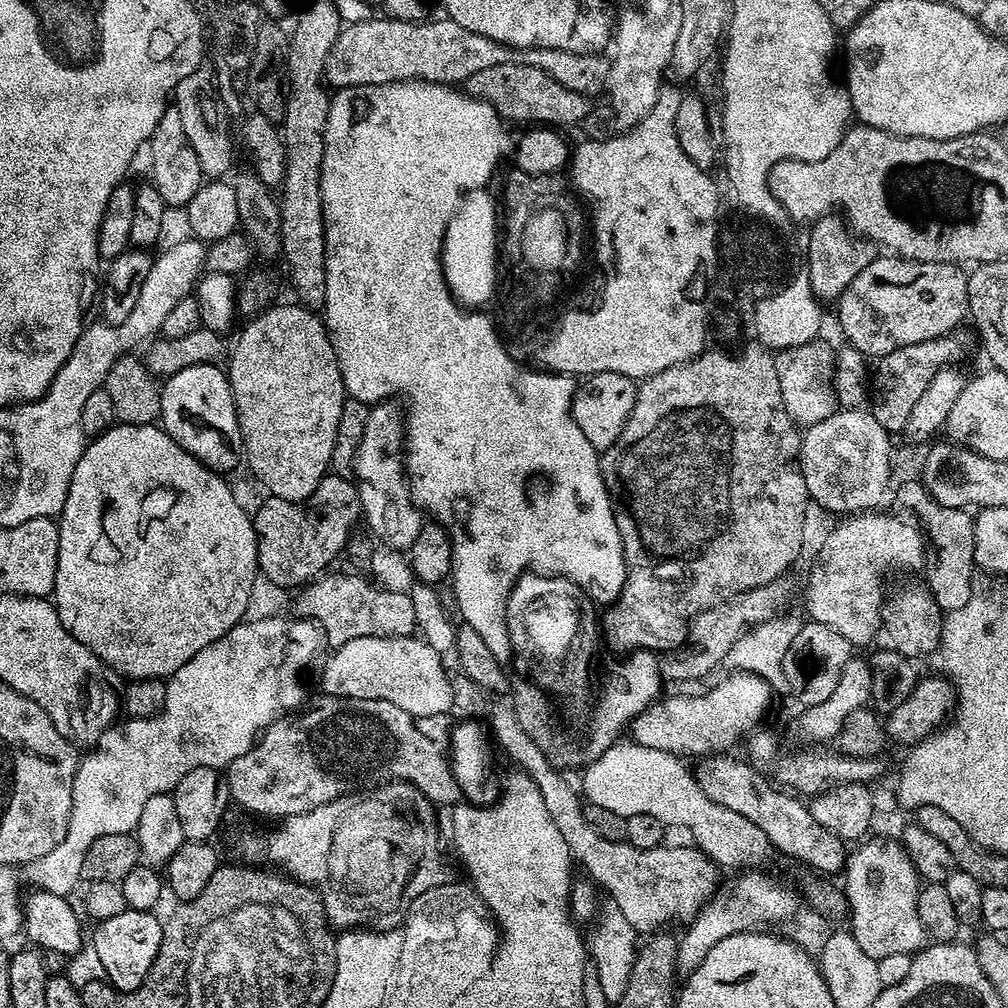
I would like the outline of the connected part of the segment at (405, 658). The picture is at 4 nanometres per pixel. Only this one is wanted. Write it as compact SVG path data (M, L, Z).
M415 635L354 638L354 642L346 642L331 654L320 676L324 687L321 689L329 696L394 702L394 706L406 710L413 718L444 716L449 711L452 704L449 673L424 639Z

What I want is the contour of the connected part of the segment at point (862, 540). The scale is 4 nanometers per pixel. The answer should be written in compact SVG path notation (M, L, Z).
M868 510L863 514L852 514L844 520L824 541L816 552L816 561L808 572L808 589L804 592L804 604L808 607L807 619L813 624L830 626L842 634L854 646L868 644L882 628L884 575L895 568L920 568L926 564L926 544L915 523L907 524L896 516L883 516L880 510Z

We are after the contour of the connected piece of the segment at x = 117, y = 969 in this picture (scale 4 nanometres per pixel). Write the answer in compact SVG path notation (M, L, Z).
M131 910L117 914L115 918L106 918L95 925L96 933L91 933L94 948L98 952L103 975L107 983L118 992L133 992L149 979L154 958L162 946L164 925L155 911L133 912Z

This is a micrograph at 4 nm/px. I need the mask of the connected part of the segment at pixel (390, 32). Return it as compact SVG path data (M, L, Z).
M361 18L356 23L341 27L324 60L322 75L333 89L365 88L371 84L392 84L395 80L423 80L460 86L478 74L478 70L490 70L490 66L503 64L534 66L550 74L567 89L589 98L595 97L594 94L601 95L607 87L610 62L601 53L548 47L511 48L482 34L474 34L474 30L466 30L466 26L458 26L458 22L447 18L429 19L427 22L379 19Z

